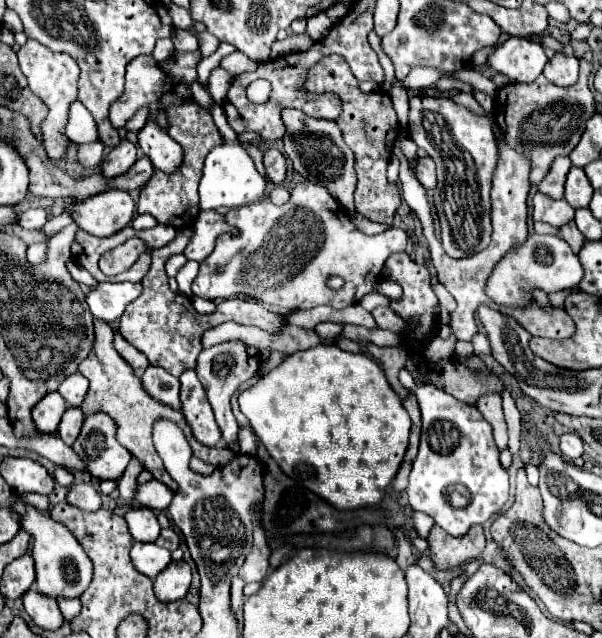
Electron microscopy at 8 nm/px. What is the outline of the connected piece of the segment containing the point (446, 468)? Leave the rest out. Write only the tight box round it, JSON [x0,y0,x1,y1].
[398,368,508,536]

